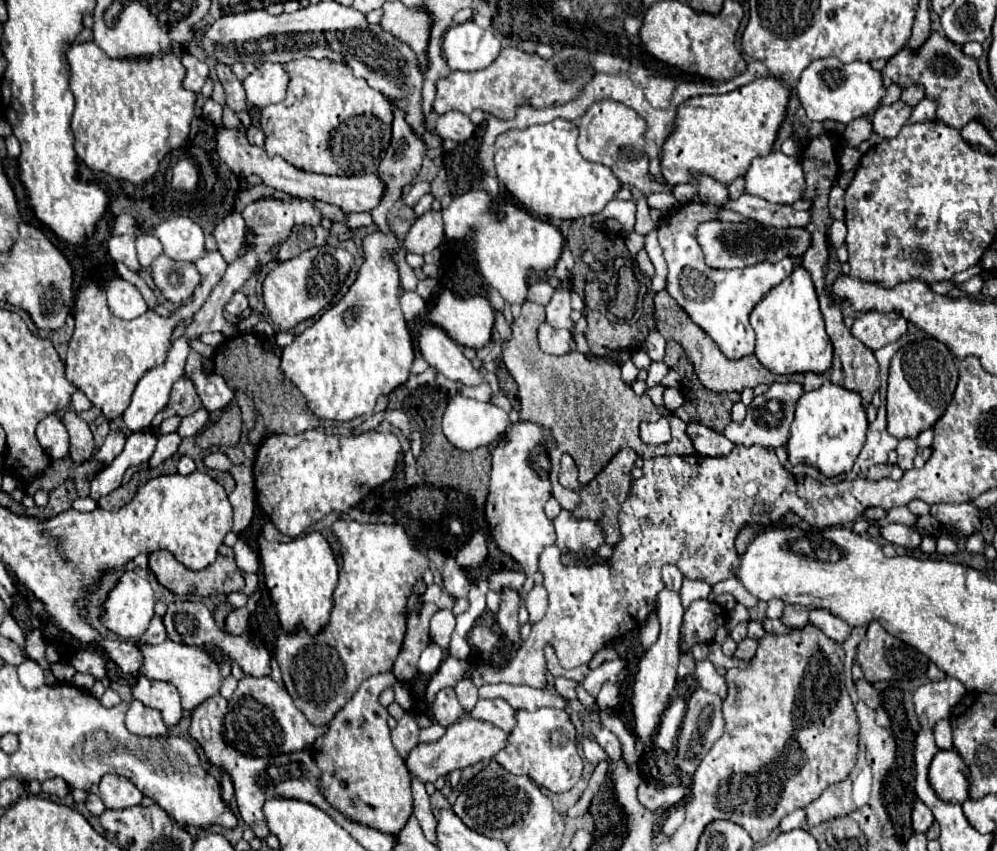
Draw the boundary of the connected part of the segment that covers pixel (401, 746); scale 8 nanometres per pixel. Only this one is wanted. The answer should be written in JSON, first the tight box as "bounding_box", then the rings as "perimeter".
{"bounding_box":[392,715,420,759],"perimeter":[[[410,715],[402,717],[402,721],[392,729],[392,743],[402,759],[408,755],[412,747],[418,745],[418,733],[420,733],[418,723]]]}

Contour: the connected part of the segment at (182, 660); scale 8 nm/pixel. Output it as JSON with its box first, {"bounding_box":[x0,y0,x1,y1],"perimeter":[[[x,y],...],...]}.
{"bounding_box":[138,641,222,711],"perimeter":[[[164,641],[160,645],[138,645],[144,655],[142,675],[156,681],[168,681],[172,683],[182,699],[182,711],[194,711],[200,703],[210,699],[212,695],[220,693],[222,675],[218,665],[204,653],[202,647],[190,647],[174,641]]]}

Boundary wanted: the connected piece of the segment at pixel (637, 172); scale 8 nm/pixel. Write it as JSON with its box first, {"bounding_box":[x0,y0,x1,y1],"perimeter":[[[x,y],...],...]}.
{"bounding_box":[578,101,662,195],"perimeter":[[[598,101],[590,105],[590,109],[582,117],[582,123],[578,125],[578,151],[584,159],[610,167],[620,183],[640,189],[642,195],[660,191],[662,185],[656,183],[648,173],[650,159],[644,153],[644,127],[644,117],[636,115],[636,111],[632,111],[630,107],[616,101]]]}

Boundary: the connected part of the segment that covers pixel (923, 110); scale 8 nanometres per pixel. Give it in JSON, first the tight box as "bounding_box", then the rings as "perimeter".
{"bounding_box":[908,97,936,123],"perimeter":[[[924,97],[912,111],[910,121],[908,123],[916,123],[916,121],[930,121],[936,117],[936,99],[928,99]]]}

